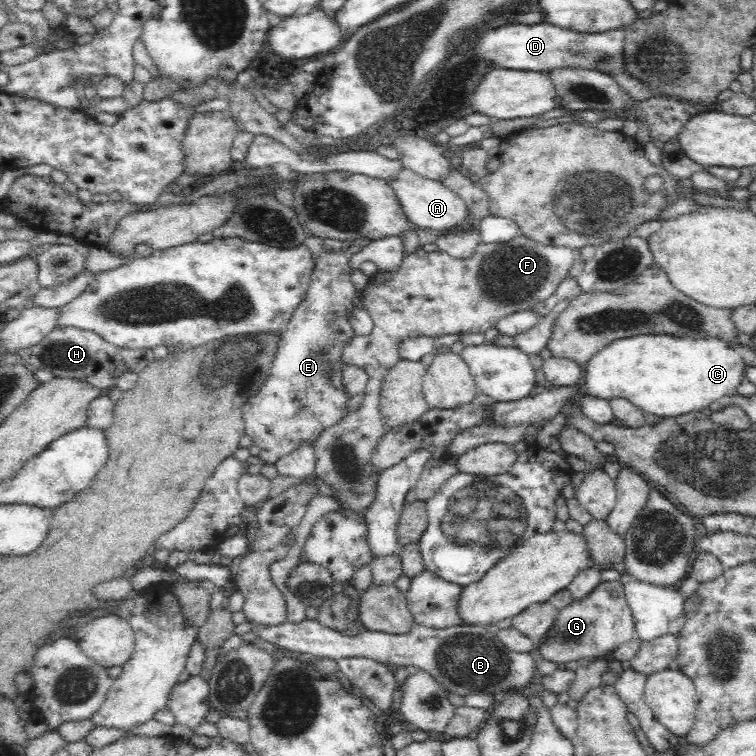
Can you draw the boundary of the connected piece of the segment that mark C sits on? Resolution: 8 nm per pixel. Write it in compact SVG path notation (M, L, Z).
M699 333L696 336L670 336L669 334L653 334L653 335L636 335L629 336L628 338L617 338L611 343L608 343L604 348L601 348L598 352L592 355L592 358L588 361L588 365L585 370L585 382L582 386L582 390L588 395L598 397L604 400L610 400L613 398L625 398L629 400L634 406L641 408L648 414L656 414L656 416L672 417L683 415L692 411L700 411L702 408L706 408L709 404L712 404L715 400L720 400L724 396L730 396L736 393L736 388L742 380L744 380L745 363L742 357L738 355L736 350L724 340L720 340L715 336L707 336L706 334Z

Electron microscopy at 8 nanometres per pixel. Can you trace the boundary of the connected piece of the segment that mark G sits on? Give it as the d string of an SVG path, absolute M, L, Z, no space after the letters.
M601 581L586 598L558 611L555 621L547 630L546 640L540 644L539 654L544 660L573 666L582 658L608 658L616 648L630 642L635 636L634 617L622 582Z

